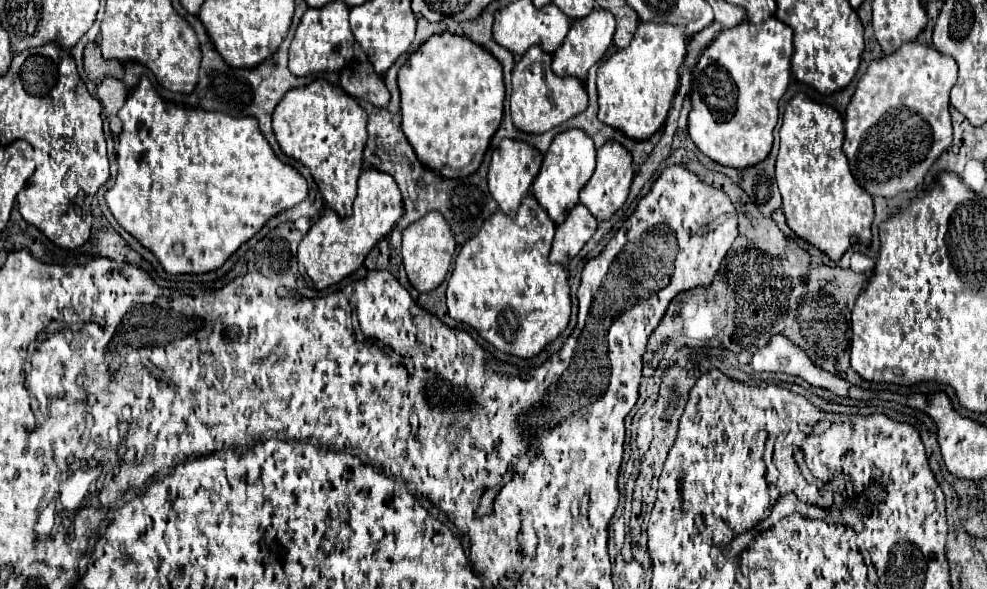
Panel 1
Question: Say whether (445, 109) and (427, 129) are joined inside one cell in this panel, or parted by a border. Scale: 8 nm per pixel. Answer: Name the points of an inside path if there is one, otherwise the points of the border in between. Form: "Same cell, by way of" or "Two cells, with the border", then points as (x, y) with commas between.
Same cell, by way of (436, 119)

